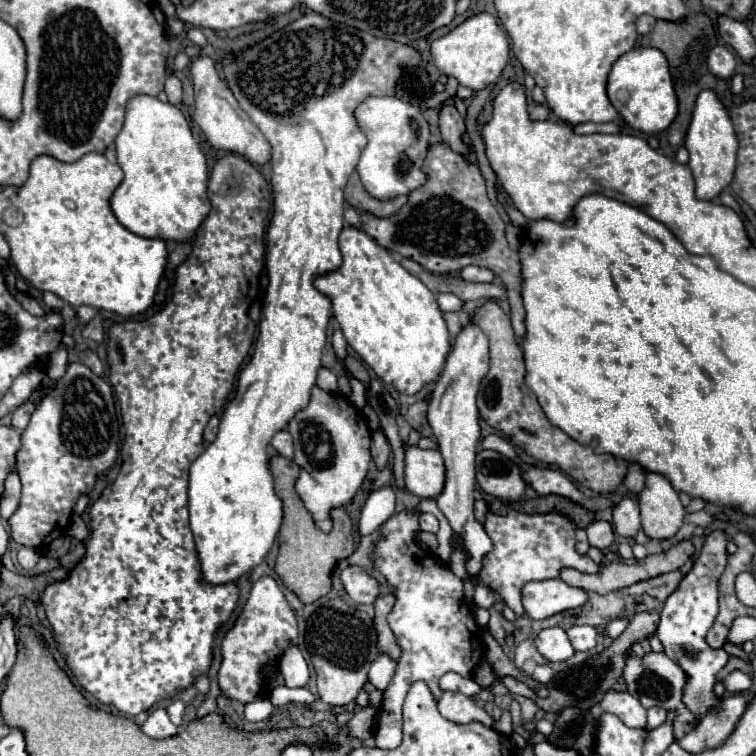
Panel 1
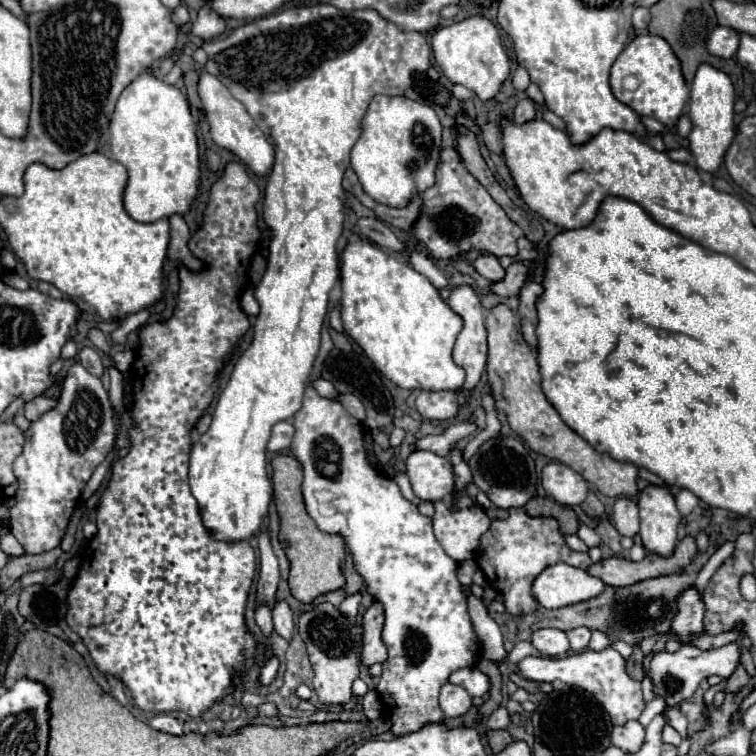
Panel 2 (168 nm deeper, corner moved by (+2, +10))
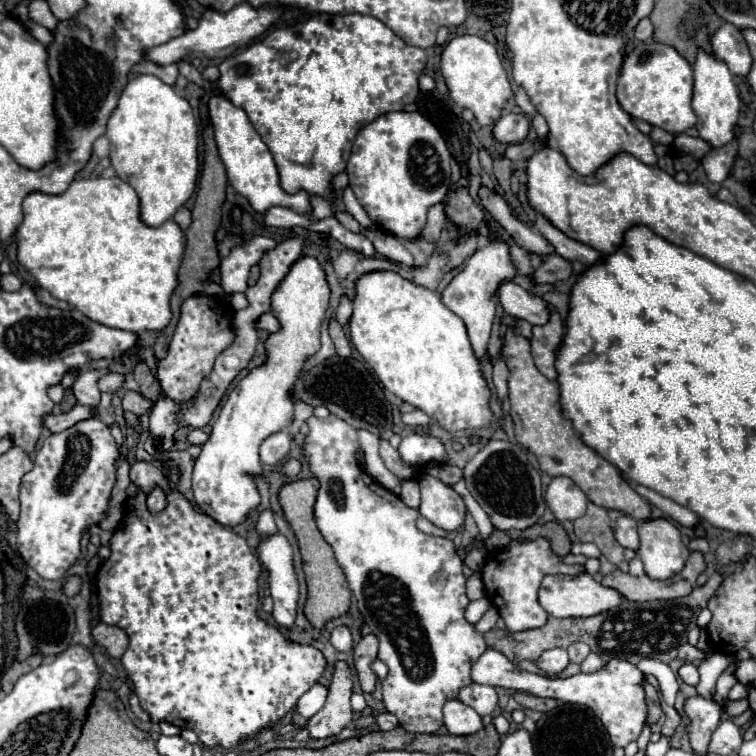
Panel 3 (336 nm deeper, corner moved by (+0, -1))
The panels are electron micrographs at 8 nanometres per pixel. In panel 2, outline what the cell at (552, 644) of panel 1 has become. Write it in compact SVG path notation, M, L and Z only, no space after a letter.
M538 629L532 635L532 645L542 653L542 655L564 655L568 653L568 637L566 633L558 631L558 629Z

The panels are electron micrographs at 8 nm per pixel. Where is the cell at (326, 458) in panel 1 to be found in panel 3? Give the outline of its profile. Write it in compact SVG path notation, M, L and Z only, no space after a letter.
M332 414L328 418L310 416L306 424L308 434L304 438L302 456L320 482L314 504L316 526L332 546L348 586L354 592L358 610L380 640L378 658L388 666L388 676L382 682L382 702L406 732L434 734L442 726L444 702L456 698L458 690L472 682L472 664L486 650L484 636L464 618L464 610L470 602L466 596L466 578L462 574L464 562L456 554L452 540L420 532L416 528L418 510L406 506L400 496L374 482L374 478L360 468L356 458L358 436L350 424L344 424L344 420Z

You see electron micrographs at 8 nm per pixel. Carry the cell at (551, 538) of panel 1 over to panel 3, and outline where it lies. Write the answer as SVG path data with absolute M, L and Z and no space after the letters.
M512 538L508 548L486 558L484 568L482 568L482 582L486 588L486 598L498 608L510 632L522 632L522 630L540 628L546 624L548 614L538 604L538 588L542 584L542 578L554 572L584 574L586 568L580 564L572 564L572 566L564 564L562 558L552 552L548 538L536 538L528 542L520 542L518 538Z

